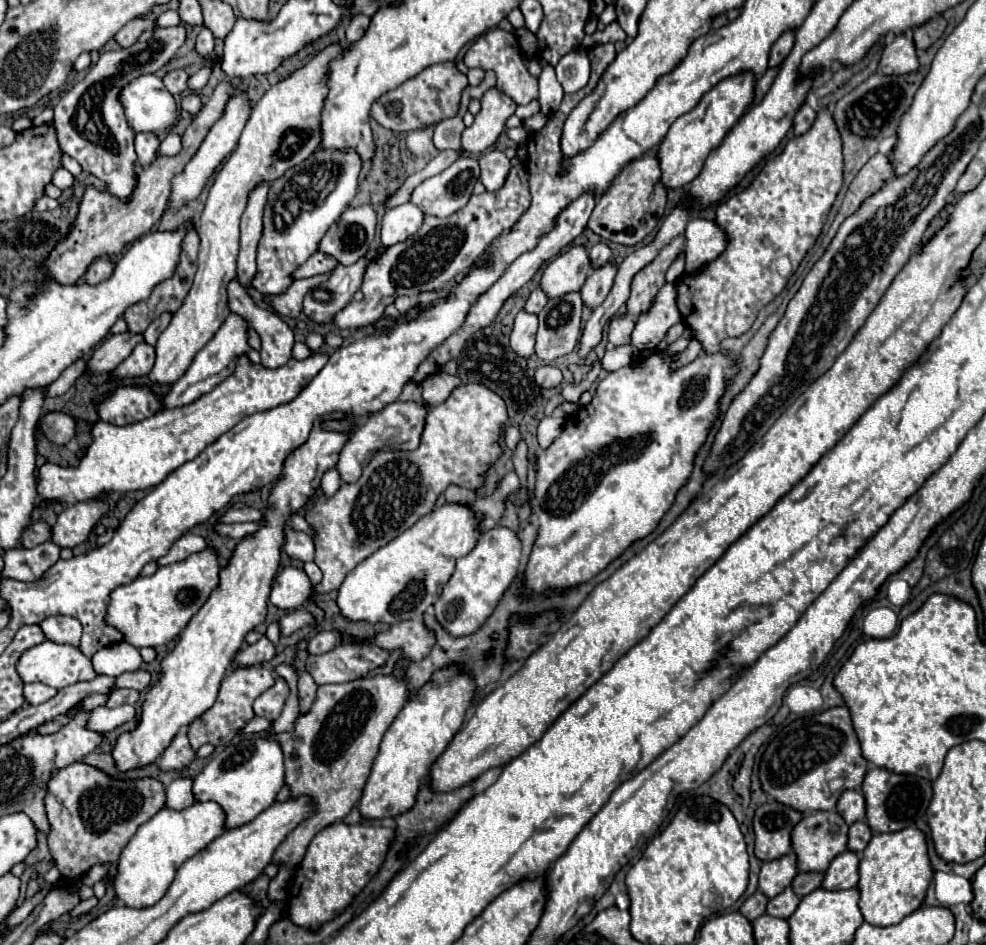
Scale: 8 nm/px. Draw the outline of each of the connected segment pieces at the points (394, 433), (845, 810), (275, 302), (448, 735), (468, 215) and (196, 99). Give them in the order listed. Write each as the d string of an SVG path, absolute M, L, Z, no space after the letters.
M422 400L418 402L392 402L388 406L384 406L380 412L372 414L362 426L358 426L358 430L354 434L350 434L350 440L346 442L346 446L340 452L340 460L338 460L338 472L342 476L344 482L356 482L362 474L364 464L378 452L378 450L416 450L420 444L420 436L424 432L424 424L426 424L426 414L428 414L430 406L424 404Z
M844 790L838 798L836 810L842 814L846 824L854 824L866 818L866 800L860 790Z
M332 272L328 274L320 274L320 276L312 276L312 278L306 278L306 280L294 280L286 292L282 294L276 294L276 296L266 296L264 302L268 306L272 306L280 316L288 316L288 318L298 318L300 312L302 312L302 298L304 294L316 286L316 284L322 284L328 276L332 276Z
M450 666L446 670L434 672L432 682L426 684L418 696L406 702L394 724L384 734L380 752L372 766L372 774L364 786L358 804L358 810L364 818L384 820L412 810L422 780L428 778L436 758L448 748L456 732L462 728L472 698L474 682L464 674L458 674L456 666Z
M524 164L512 166L504 186L496 192L474 194L470 202L448 218L424 216L424 224L418 228L414 236L406 242L394 244L386 248L378 258L374 258L364 274L362 290L366 290L366 298L362 302L350 302L334 316L334 324L342 330L362 328L374 324L382 318L384 308L392 304L398 296L410 296L412 300L426 290L440 290L456 276L464 274L504 232L512 230L516 220L530 208L532 196L528 190L528 172Z
M190 92L188 96L184 96L184 98L182 98L180 108L182 108L182 110L186 110L186 112L190 112L192 116L196 116L196 114L200 112L200 108L204 108L204 100L202 100L202 96L200 96L200 94Z

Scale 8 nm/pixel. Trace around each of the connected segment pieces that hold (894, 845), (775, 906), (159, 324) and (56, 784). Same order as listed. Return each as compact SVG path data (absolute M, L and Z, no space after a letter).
M908 826L900 832L876 832L862 852L858 870L858 890L862 894L860 910L864 920L874 926L898 924L904 916L916 912L924 904L926 890L934 876L926 834L916 826Z
M786 888L786 890L780 892L778 896L770 898L766 912L768 912L770 916L776 916L776 918L788 918L788 916L792 916L792 912L798 908L798 904L800 904L800 896L796 896L796 894L792 892L792 888Z
M164 312L164 314L160 314L148 328L146 328L146 332L144 332L144 340L148 342L148 344L156 344L156 340L158 340L158 336L164 332L164 328L170 324L170 320L172 320L172 312Z
M74 762L56 772L48 782L48 792L44 796L46 814L50 820L48 846L62 874L56 888L72 884L98 862L110 862L112 868L108 874L114 876L122 848L144 822L164 808L164 802L164 786L152 778L126 782L112 780L98 768L82 762Z

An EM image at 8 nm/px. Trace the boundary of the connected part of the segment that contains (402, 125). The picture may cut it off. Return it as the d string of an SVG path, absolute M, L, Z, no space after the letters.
M456 60L444 62L444 64L432 64L426 70L422 70L418 76L382 94L372 104L372 116L376 118L378 124L394 132L410 132L410 130L428 128L432 124L438 124L440 120L446 120L448 116L456 116L460 108L462 90L466 86L468 86L468 78L466 74L458 70Z

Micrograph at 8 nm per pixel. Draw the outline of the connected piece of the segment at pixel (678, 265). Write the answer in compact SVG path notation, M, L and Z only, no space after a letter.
M680 256L680 258L670 266L670 270L666 272L666 280L668 280L668 282L676 282L682 274L684 274L684 256Z

